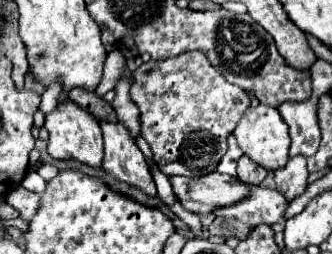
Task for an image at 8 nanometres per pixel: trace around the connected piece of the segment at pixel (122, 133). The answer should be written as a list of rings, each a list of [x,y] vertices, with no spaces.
[[[100,123],[104,133],[104,169],[114,179],[138,187],[148,197],[156,197],[156,183],[138,145],[128,137],[124,125]]]

